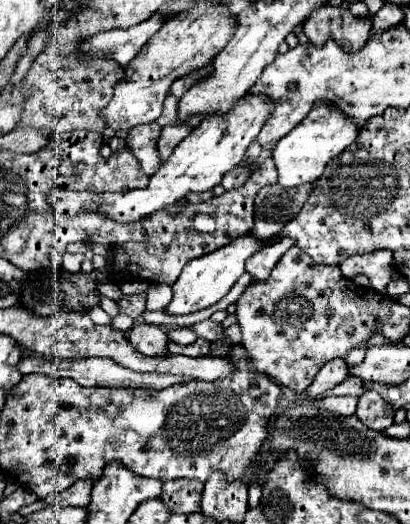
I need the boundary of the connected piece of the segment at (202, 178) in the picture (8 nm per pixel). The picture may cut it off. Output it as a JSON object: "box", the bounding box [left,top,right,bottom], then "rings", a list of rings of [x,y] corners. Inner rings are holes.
{"box":[49,93,273,223],"rings":[[[247,93],[245,97],[241,97],[241,101],[237,101],[237,105],[233,105],[233,109],[229,109],[229,113],[219,113],[219,115],[213,113],[213,117],[203,119],[201,125],[193,129],[189,137],[185,137],[175,147],[171,157],[151,177],[147,189],[103,193],[103,195],[53,189],[49,193],[49,201],[55,213],[59,215],[65,215],[65,213],[73,215],[85,209],[99,209],[99,211],[109,213],[121,223],[141,219],[149,213],[163,209],[165,205],[175,205],[177,199],[185,197],[187,191],[209,191],[215,185],[219,185],[221,177],[243,159],[251,141],[257,139],[257,133],[261,131],[261,125],[265,125],[265,121],[269,119],[269,113],[273,113],[273,101],[269,101],[269,97],[261,93]]]}

